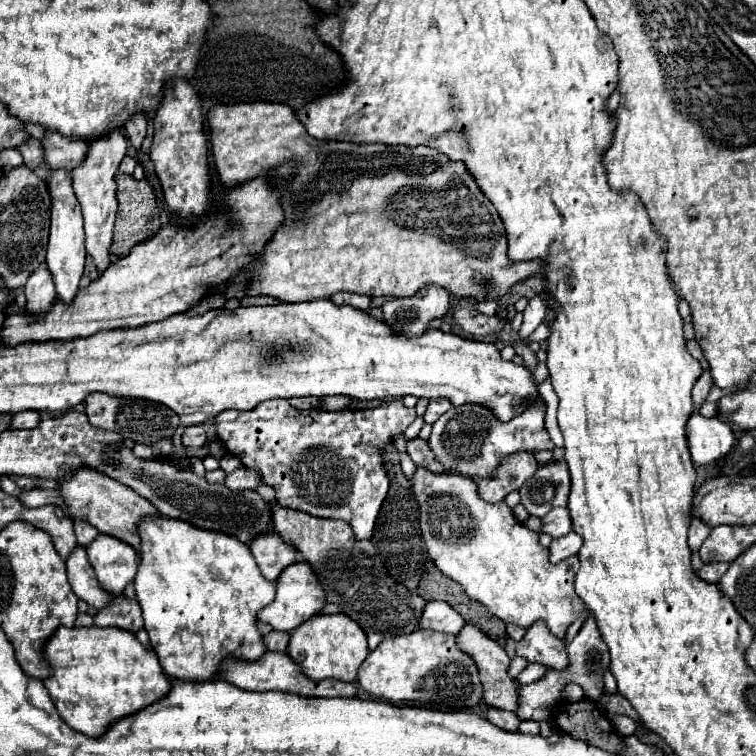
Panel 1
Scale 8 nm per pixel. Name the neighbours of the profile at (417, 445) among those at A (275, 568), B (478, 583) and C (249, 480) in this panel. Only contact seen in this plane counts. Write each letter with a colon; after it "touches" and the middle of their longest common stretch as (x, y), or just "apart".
A: apart
B: touches (434, 472)
C: apart

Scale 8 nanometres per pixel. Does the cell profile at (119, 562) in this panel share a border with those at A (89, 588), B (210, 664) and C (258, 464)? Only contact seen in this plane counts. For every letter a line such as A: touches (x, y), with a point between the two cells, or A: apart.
A: touches (96, 576)
B: touches (137, 566)
C: apart

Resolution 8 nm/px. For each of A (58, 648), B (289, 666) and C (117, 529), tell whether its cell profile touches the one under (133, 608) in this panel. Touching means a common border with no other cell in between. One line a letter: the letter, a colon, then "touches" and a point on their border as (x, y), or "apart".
A: touches (115, 626)
B: apart
C: apart

